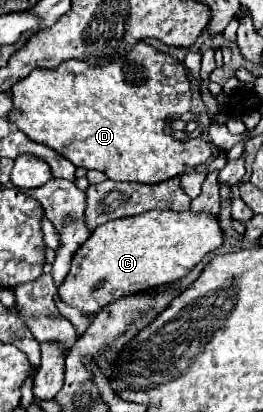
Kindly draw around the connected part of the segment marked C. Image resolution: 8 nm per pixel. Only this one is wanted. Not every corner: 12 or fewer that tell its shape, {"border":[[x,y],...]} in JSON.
{"border":[[208,212],[98,226],[62,302],[92,314],[186,276],[224,232]]}

